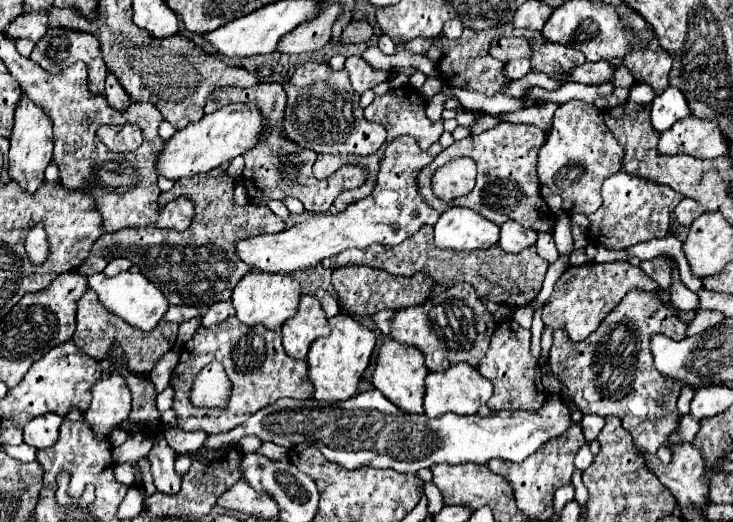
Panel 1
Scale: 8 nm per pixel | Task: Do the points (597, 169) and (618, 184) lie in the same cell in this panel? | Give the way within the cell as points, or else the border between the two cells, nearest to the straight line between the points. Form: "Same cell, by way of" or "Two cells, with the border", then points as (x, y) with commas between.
Two cells, with the border (588, 217), (602, 205), (601, 189), (604, 180), (621, 171)

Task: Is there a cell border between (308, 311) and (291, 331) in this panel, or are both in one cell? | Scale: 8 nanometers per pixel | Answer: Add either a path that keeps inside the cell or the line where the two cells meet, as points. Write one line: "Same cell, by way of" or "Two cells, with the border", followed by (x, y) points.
Same cell, by way of (297, 321)

